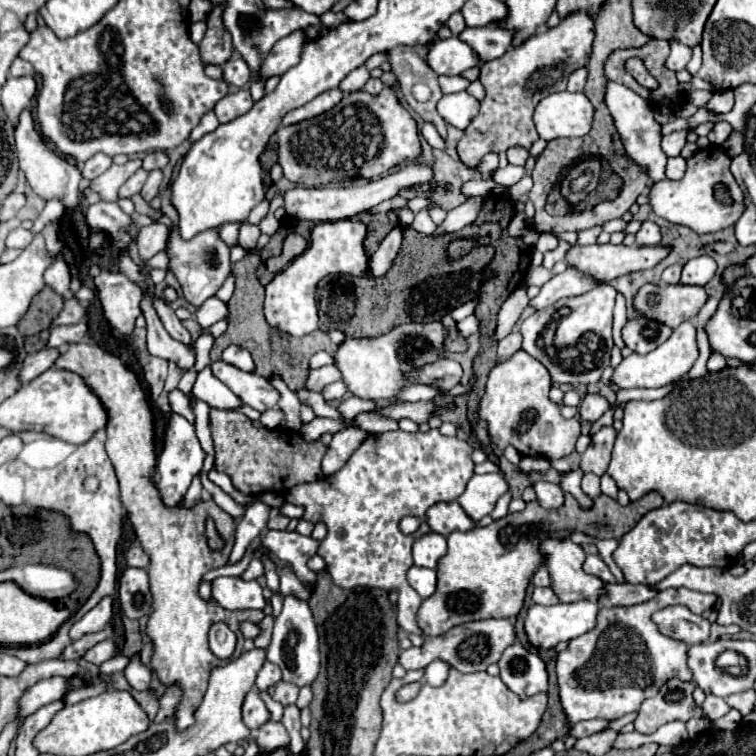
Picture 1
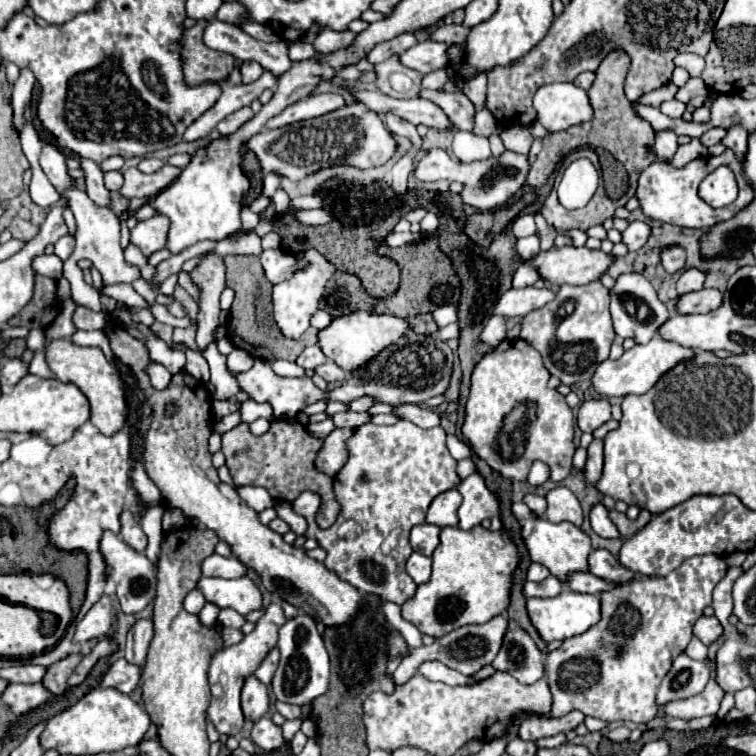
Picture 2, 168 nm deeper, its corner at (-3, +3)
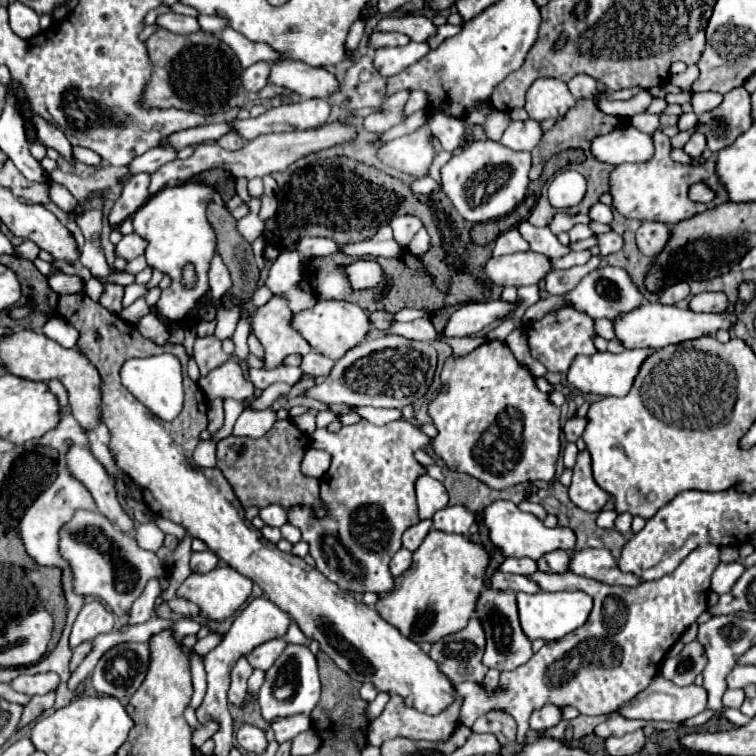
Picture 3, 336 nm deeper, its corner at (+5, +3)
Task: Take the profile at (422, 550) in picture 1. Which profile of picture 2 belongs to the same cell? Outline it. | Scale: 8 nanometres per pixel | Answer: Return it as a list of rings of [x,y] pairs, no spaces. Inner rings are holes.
[[[420,524],[414,526],[410,532],[410,546],[422,554],[422,556],[432,556],[436,550],[436,544],[440,544],[440,528],[434,524]]]

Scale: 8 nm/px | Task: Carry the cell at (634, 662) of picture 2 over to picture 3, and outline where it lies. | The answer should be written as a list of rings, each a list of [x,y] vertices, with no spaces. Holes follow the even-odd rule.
[[[704,544],[692,550],[682,564],[660,580],[642,582],[636,588],[608,586],[598,580],[576,576],[566,570],[562,574],[536,570],[530,580],[536,580],[542,590],[582,590],[592,594],[594,610],[584,626],[576,628],[560,640],[546,642],[534,656],[516,670],[502,672],[494,690],[486,690],[474,682],[456,684],[462,696],[460,724],[472,726],[482,714],[502,708],[518,722],[520,746],[528,730],[528,718],[532,710],[554,704],[574,706],[580,714],[606,716],[616,712],[624,702],[642,692],[650,680],[658,674],[666,652],[680,640],[684,630],[696,622],[696,618],[708,608],[710,578],[720,564],[720,548]]]

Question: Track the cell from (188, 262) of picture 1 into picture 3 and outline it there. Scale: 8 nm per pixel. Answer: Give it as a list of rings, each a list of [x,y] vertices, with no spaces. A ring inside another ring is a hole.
[[[216,336],[196,338],[194,356],[196,356],[198,368],[200,368],[200,376],[208,376],[208,372],[212,372],[212,370],[218,368],[220,364],[224,364],[224,360],[230,358],[230,356],[222,350],[222,342],[220,342]]]

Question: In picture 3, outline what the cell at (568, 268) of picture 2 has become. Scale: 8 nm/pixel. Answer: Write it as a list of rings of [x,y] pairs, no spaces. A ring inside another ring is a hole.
[[[518,252],[500,258],[490,258],[484,264],[486,280],[496,286],[528,286],[538,284],[550,272],[546,256],[536,252]]]

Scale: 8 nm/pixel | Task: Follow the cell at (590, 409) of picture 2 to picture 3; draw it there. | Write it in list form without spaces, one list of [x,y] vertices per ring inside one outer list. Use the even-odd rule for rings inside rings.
[[[570,418],[570,420],[564,424],[562,430],[564,430],[568,442],[576,442],[576,440],[582,436],[584,428],[586,428],[586,418]]]

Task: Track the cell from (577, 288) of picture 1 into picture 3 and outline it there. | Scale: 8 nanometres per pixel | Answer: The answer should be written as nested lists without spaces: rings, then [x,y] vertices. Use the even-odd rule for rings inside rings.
[[[488,300],[488,302],[468,302],[460,306],[448,320],[442,332],[436,334],[436,340],[442,338],[462,338],[472,336],[492,324],[494,320],[506,318],[516,304],[508,304],[502,300]]]

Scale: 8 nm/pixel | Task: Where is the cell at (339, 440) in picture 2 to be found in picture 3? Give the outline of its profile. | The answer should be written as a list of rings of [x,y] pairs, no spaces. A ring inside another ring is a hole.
[[[308,448],[302,460],[302,472],[306,476],[314,476],[314,478],[322,478],[324,472],[330,468],[330,454],[318,448]]]

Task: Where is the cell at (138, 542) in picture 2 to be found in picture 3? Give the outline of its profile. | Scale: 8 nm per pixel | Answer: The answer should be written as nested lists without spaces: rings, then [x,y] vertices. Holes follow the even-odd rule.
[[[70,446],[66,450],[66,464],[70,476],[88,488],[98,510],[108,516],[120,530],[132,532],[134,524],[122,510],[116,488],[108,478],[104,466],[94,458],[94,454],[84,446]]]

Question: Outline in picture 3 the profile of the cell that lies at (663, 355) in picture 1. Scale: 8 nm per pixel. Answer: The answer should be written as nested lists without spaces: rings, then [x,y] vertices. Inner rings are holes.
[[[624,350],[620,354],[610,352],[596,352],[592,356],[576,356],[572,360],[572,368],[568,368],[566,380],[580,392],[590,392],[598,396],[626,396],[632,388],[632,382],[636,378],[636,372],[640,370],[640,364],[648,358],[652,350]]]

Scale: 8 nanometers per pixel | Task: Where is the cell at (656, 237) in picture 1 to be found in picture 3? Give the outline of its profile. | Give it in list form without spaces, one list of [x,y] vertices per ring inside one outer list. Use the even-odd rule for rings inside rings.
[[[612,230],[606,232],[606,234],[596,234],[596,238],[598,238],[598,246],[600,246],[600,254],[602,256],[618,252],[622,248],[622,244],[624,244],[622,236],[616,234],[616,232],[612,232]]]

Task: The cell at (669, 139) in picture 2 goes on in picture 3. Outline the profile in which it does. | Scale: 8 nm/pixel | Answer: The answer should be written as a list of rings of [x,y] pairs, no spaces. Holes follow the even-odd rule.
[[[618,126],[608,134],[592,138],[590,152],[596,160],[618,166],[626,162],[644,162],[654,156],[652,136],[632,126]]]

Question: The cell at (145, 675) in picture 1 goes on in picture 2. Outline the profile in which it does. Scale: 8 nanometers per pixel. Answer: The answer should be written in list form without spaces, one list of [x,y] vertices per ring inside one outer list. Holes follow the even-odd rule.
[[[138,620],[128,632],[124,658],[130,664],[140,664],[140,668],[144,668],[150,640],[152,640],[152,620]]]

